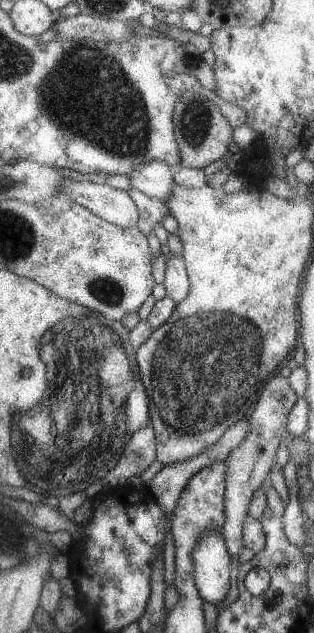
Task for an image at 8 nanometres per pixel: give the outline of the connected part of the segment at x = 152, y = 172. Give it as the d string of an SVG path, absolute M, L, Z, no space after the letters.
M153 160L139 164L132 173L128 175L132 188L141 191L144 195L160 200L166 204L175 189L174 171L161 160Z

